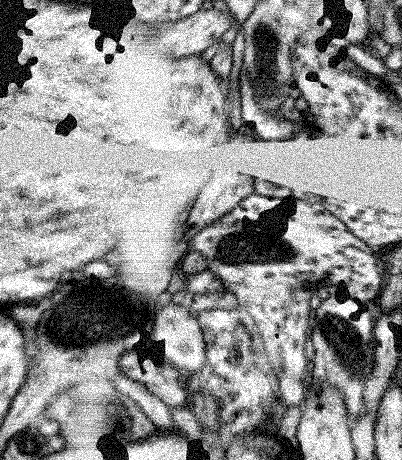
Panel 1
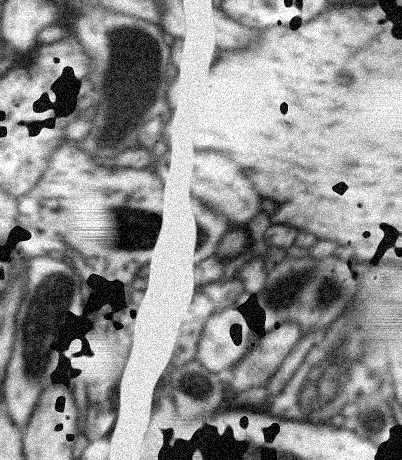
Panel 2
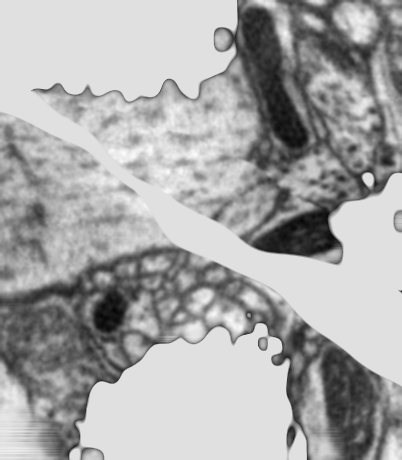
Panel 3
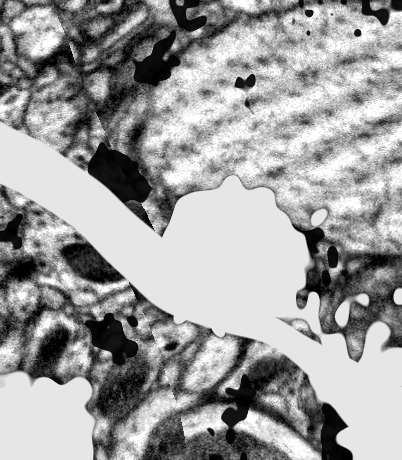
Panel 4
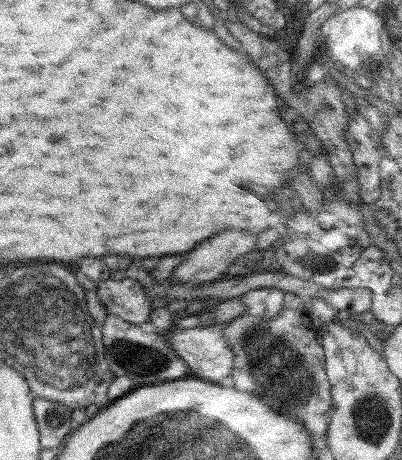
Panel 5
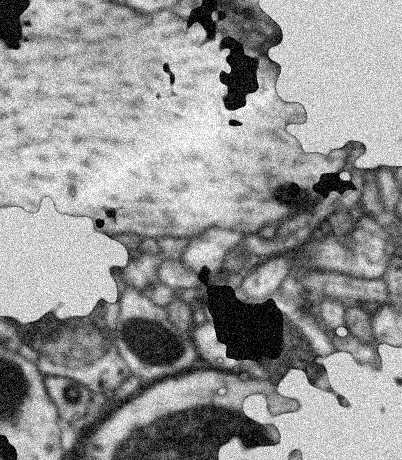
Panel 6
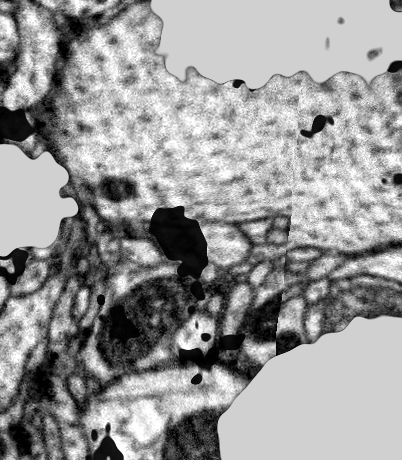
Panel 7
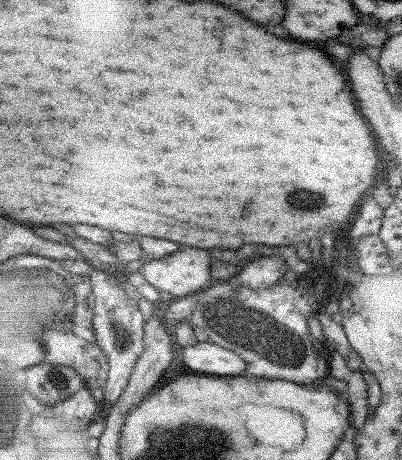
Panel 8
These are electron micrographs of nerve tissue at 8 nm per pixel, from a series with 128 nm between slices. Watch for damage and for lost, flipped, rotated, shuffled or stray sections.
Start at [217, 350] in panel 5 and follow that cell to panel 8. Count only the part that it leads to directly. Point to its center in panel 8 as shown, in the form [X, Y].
[207, 358]

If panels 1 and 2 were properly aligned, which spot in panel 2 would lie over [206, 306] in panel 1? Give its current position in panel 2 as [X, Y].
[214, 290]

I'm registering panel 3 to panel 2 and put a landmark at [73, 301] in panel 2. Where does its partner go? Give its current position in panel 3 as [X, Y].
[321, 370]

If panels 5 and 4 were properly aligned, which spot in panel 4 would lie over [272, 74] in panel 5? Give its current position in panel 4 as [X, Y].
[128, 78]

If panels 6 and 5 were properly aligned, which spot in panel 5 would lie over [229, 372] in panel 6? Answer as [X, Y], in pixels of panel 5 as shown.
[218, 382]

